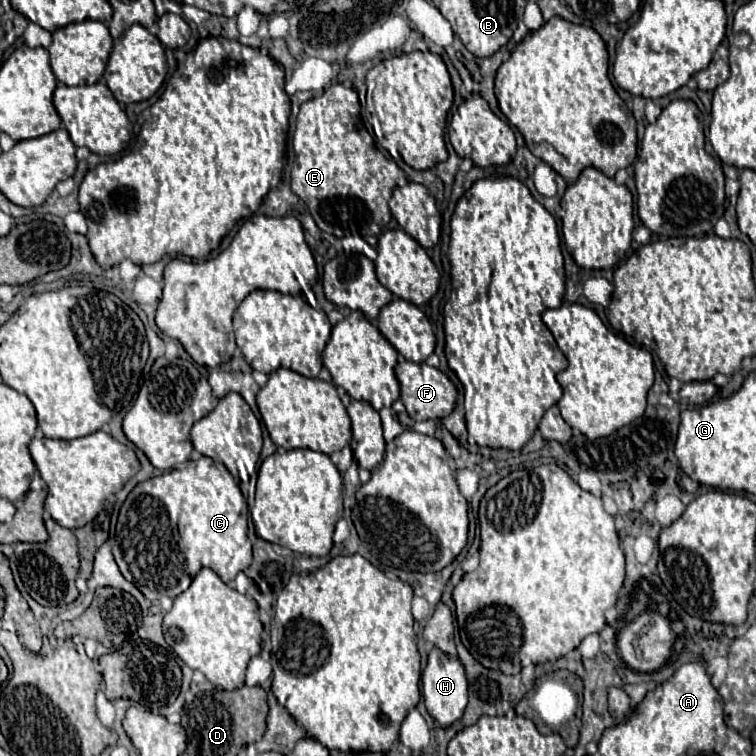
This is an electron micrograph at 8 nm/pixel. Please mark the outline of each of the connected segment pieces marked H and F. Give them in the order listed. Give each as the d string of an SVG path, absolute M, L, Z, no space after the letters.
M432 648L428 652L428 664L422 672L422 694L424 694L428 712L440 726L450 726L452 722L456 722L464 714L466 702L468 702L468 680L460 658L458 656L452 658L446 652Z
M400 360L396 364L396 378L400 382L400 398L406 406L406 412L412 420L430 420L430 418L444 418L454 410L458 390L454 390L452 380L434 366L416 364L408 360Z

